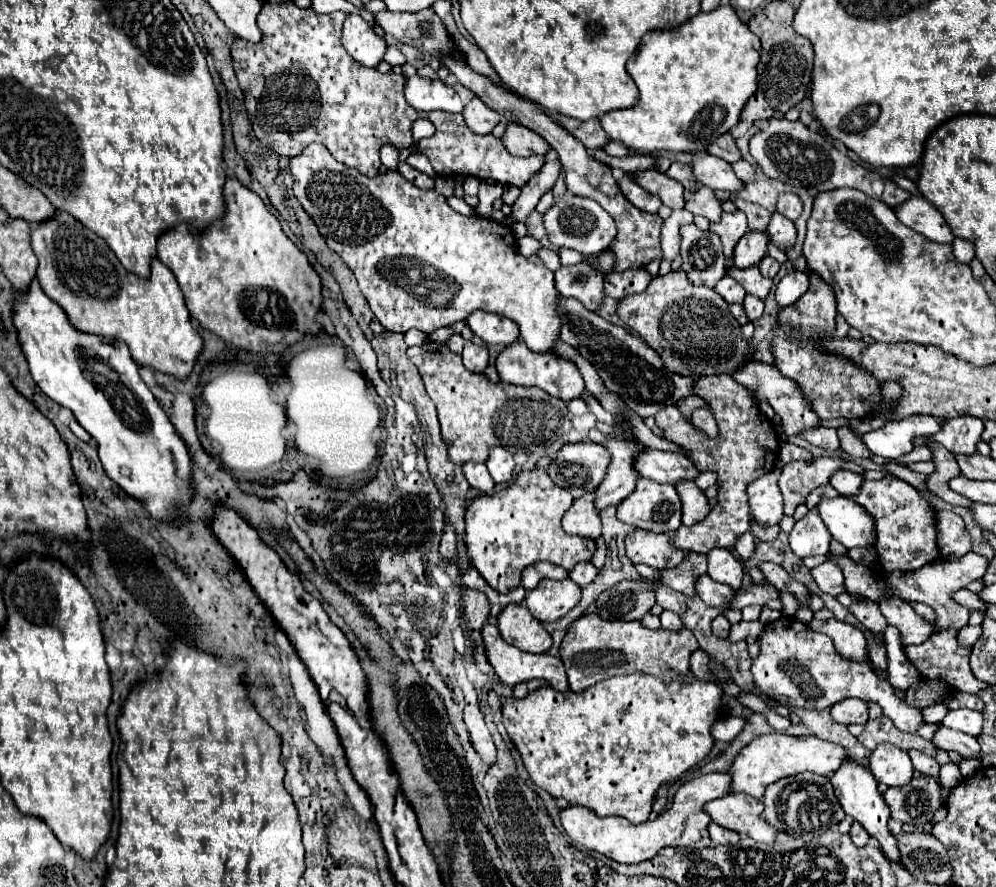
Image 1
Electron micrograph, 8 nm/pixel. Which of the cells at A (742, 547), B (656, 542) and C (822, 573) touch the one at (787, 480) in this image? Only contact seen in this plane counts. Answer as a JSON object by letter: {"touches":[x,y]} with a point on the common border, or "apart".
{"A":"apart","B":"apart","C":"apart"}

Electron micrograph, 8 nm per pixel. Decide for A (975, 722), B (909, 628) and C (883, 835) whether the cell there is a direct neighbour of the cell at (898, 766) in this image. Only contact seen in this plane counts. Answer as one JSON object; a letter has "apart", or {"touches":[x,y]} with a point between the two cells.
{"A":"apart","B":"apart","C":{"touches":[874,776]}}

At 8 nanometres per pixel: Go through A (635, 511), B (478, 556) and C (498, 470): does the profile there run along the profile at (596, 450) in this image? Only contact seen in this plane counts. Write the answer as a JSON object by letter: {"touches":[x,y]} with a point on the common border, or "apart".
{"A":"apart","B":{"touches":[558,484]},"C":"apart"}

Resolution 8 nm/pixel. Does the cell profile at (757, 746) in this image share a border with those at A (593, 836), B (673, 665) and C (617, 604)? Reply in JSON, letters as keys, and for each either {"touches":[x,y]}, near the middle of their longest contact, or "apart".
{"A":{"touches":[731,780]},"B":"apart","C":"apart"}

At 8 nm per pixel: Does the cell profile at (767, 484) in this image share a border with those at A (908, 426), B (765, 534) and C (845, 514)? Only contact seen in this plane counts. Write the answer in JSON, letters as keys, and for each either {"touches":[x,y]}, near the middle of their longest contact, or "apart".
{"A":"apart","B":{"touches":[765,526]},"C":"apart"}

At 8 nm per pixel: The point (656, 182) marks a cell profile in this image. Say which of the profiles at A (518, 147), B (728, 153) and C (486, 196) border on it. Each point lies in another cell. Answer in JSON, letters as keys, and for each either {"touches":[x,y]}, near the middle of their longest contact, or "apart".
{"A":"apart","B":"apart","C":"apart"}

